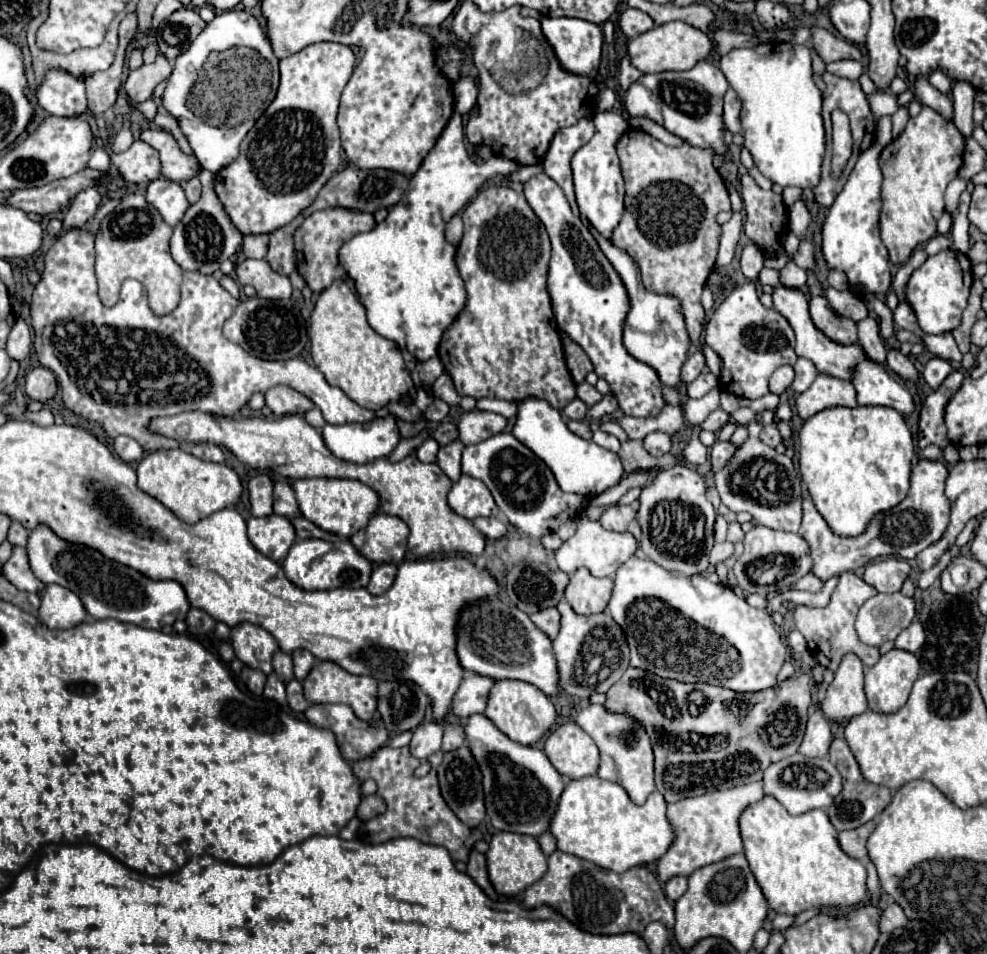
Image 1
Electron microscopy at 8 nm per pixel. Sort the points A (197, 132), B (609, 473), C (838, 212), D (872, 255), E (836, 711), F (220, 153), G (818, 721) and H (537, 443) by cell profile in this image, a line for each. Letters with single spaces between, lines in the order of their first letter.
A F
B H
C D
E
G

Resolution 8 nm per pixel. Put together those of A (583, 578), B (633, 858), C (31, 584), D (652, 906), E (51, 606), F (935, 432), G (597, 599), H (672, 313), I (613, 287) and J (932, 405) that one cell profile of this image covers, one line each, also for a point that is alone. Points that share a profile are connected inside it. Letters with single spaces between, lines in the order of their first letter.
A G
B
C
D
E
F J
H
I

